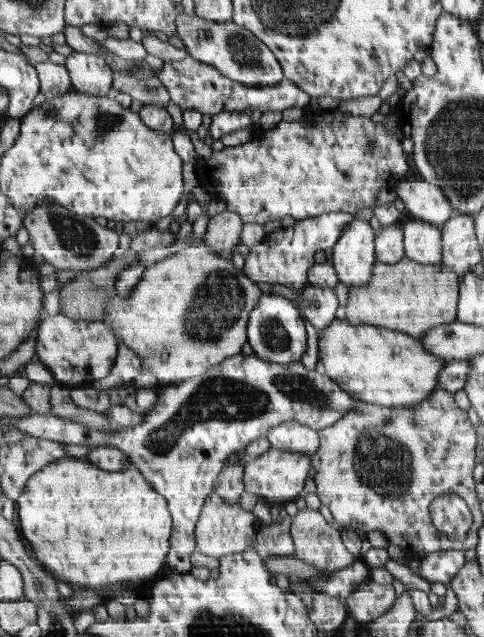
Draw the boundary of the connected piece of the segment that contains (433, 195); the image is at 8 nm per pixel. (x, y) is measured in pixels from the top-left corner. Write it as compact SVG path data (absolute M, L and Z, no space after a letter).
M402 180L393 187L405 210L420 220L443 226L456 213L441 186L420 180Z

